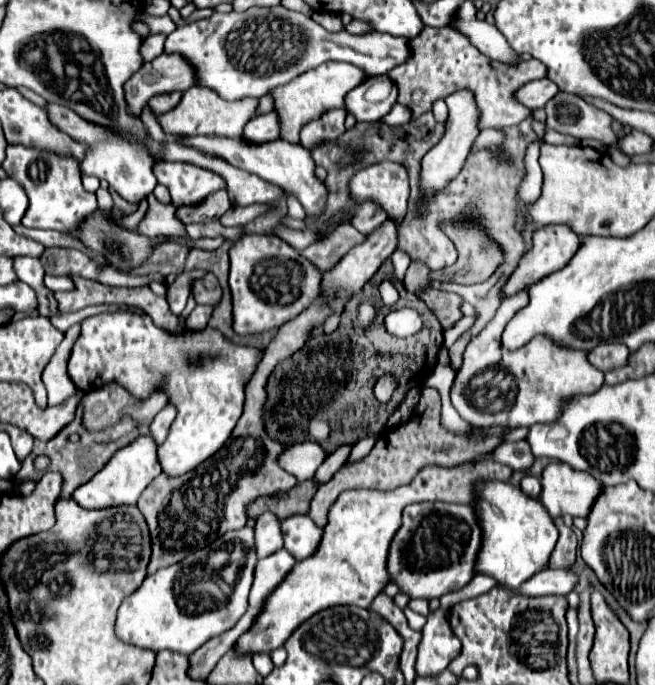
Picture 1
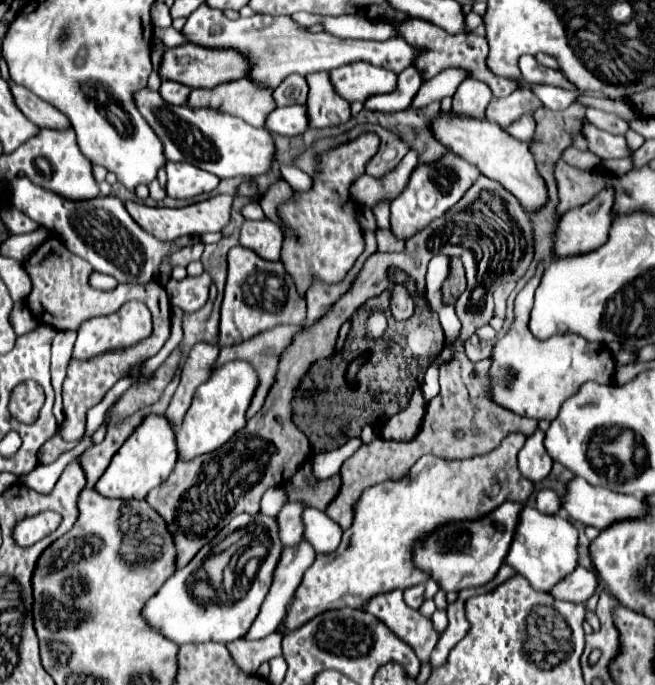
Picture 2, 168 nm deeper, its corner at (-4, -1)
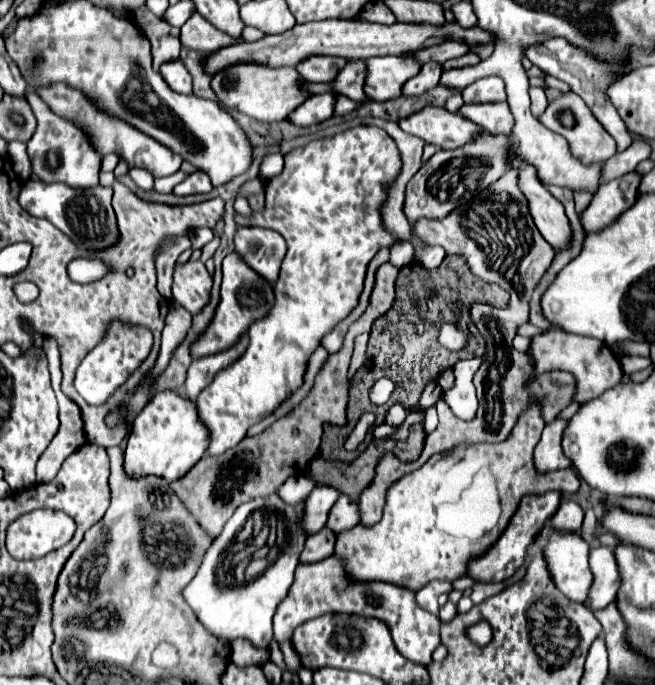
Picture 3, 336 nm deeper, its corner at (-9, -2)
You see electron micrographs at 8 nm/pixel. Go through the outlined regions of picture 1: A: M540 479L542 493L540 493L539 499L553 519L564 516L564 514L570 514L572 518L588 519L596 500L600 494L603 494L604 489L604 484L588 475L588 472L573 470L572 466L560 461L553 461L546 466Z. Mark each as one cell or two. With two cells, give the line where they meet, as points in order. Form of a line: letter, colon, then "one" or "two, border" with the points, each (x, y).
A: one

